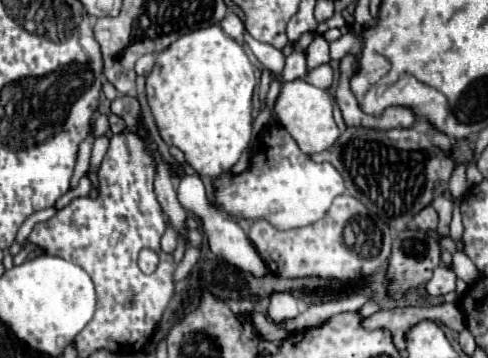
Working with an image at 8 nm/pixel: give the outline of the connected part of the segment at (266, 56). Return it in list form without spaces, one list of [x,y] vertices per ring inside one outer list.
[[[245,30],[244,41],[262,64],[262,66],[273,73],[281,73],[286,57],[281,50],[274,48],[266,43],[256,43],[256,41]]]

